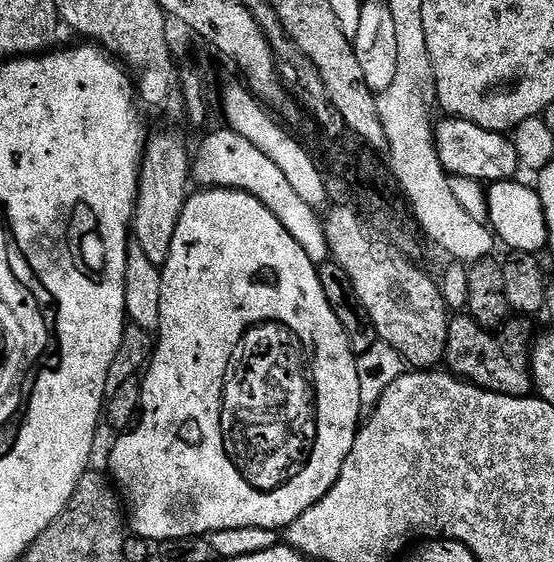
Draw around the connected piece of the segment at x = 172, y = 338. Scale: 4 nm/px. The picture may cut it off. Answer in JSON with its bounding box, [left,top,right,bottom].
[110,188,365,543]

